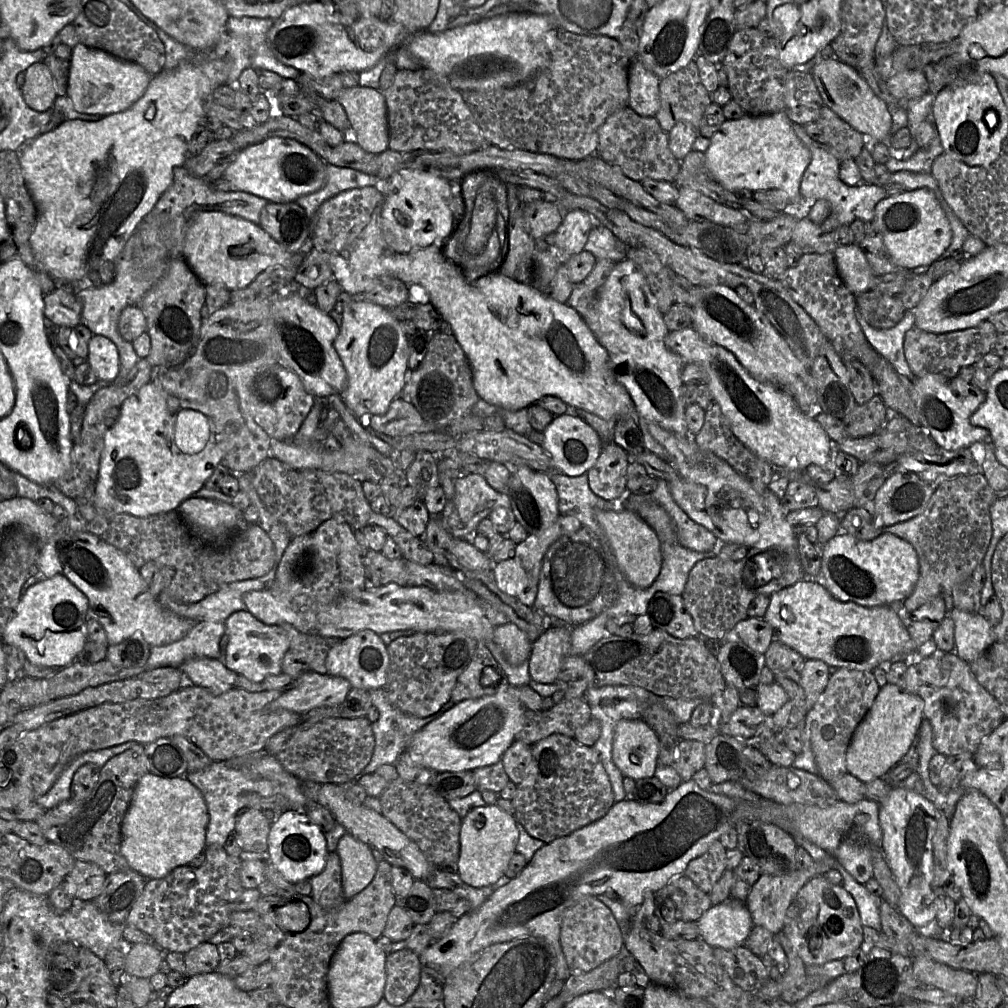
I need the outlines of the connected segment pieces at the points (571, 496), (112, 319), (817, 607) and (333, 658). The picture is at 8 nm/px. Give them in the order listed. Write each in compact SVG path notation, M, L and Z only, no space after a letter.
M551 472L550 478L557 491L560 514L576 517L602 543L608 542L596 513L600 510L620 510L620 500L607 501L597 496L589 486L587 473L571 477L560 472Z
M135 233L127 241L121 255L113 261L116 276L114 280L105 286L93 289L85 289L76 294L82 305L82 323L93 334L110 339L117 347L119 353L120 369L118 378L125 377L136 362L140 359L135 353L131 342L126 341L118 331L118 320L124 308L130 305L138 305L147 291L165 274L167 262L157 262L151 271L136 271L132 263L132 253L135 250Z
M805 578L797 583L781 589L770 596L770 603L763 617L764 620L772 627L775 633L775 639L778 639L783 644L792 648L801 654L805 659L816 659L825 662L828 666L835 666L838 668L849 668L857 670L869 670L873 671L875 668L881 665L887 665L895 658L902 658L903 656L911 655L913 658L913 653L916 652L918 656L922 658L927 658L933 656L938 650L937 645L933 638L927 640L923 643L917 650L914 648L914 644L911 641L910 635L904 625L902 624L899 615L891 608L891 606L878 606L878 607L865 607L854 602L841 602L835 599L828 590L821 584L820 578Z
M364 630L338 640L331 647L326 658L326 669L328 675L346 679L352 688L371 691L385 686L388 662L387 647L380 635Z

